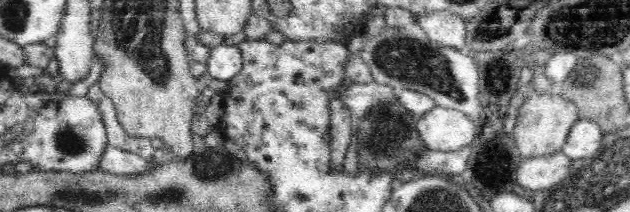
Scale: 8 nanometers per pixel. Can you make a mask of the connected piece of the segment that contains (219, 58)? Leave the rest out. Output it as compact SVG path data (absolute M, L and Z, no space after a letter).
M216 45L207 62L208 73L212 78L228 81L241 70L242 60L238 45Z

